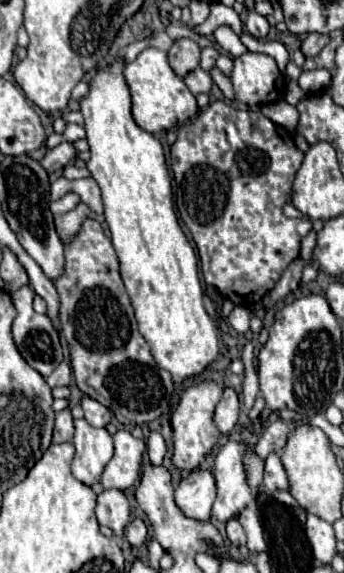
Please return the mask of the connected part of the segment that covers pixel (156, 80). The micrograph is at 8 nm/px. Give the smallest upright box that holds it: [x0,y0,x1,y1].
[123,47,199,133]

